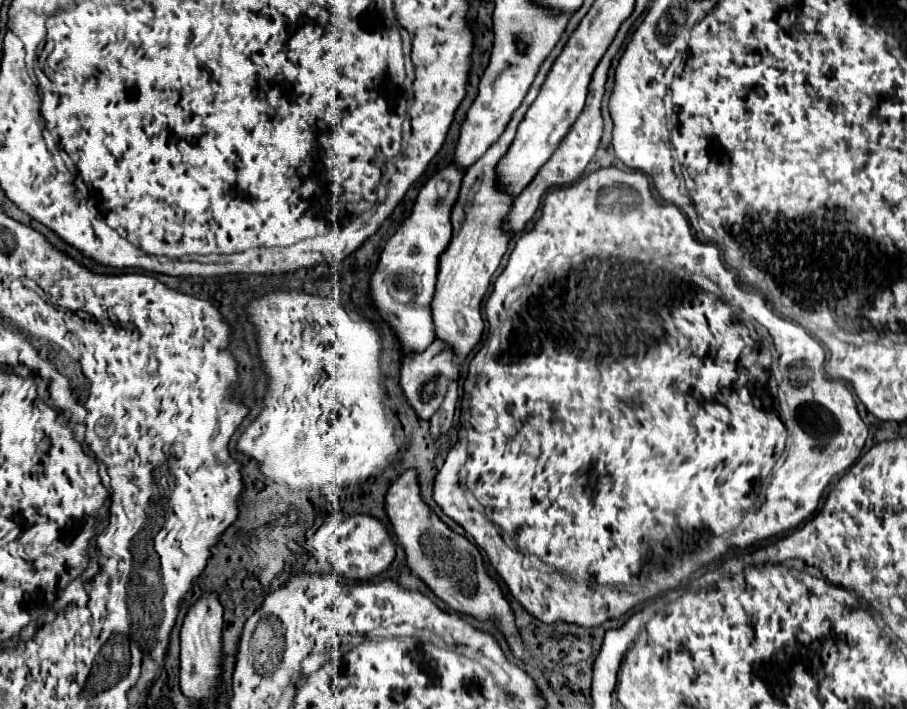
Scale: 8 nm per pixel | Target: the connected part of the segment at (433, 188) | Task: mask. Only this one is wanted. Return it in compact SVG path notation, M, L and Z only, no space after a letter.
M450 163L434 173L428 183L420 189L412 213L398 231L386 241L378 267L372 275L372 297L374 305L382 317L396 331L402 351L424 351L426 345L434 341L434 319L430 317L430 301L434 299L436 279L438 279L438 257L442 249L450 245L450 209L458 199L458 189L462 185L464 169Z

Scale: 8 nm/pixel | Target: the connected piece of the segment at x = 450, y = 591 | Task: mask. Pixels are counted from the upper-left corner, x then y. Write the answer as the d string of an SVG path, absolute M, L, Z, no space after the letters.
M416 469L404 471L388 489L386 493L386 513L394 525L400 543L406 549L408 565L412 573L416 573L430 589L446 601L454 611L474 615L478 619L496 619L508 639L510 649L516 657L524 659L524 643L520 633L514 625L514 615L510 611L508 601L502 595L500 583L494 581L486 567L484 557L480 555L478 547L466 539L464 535L454 533L422 499L420 495L420 475Z

